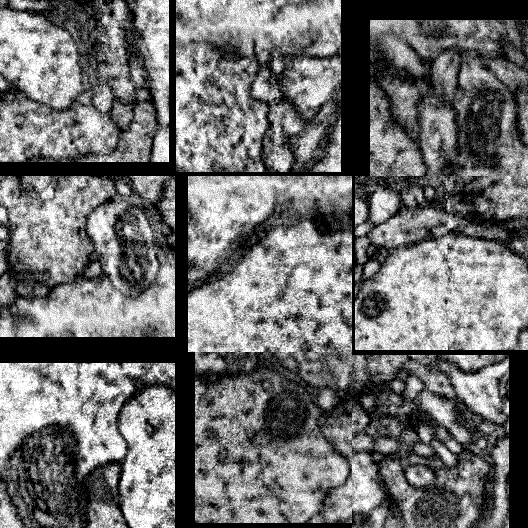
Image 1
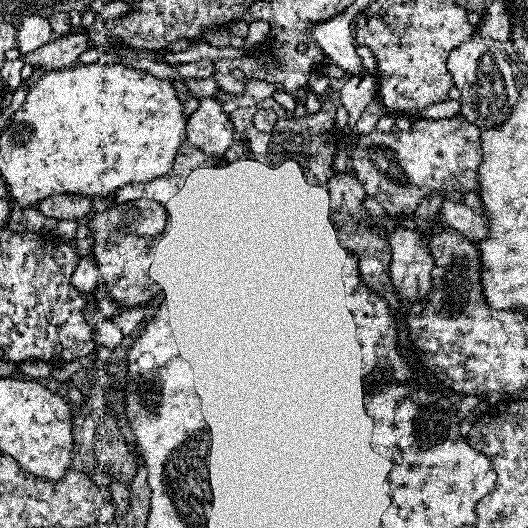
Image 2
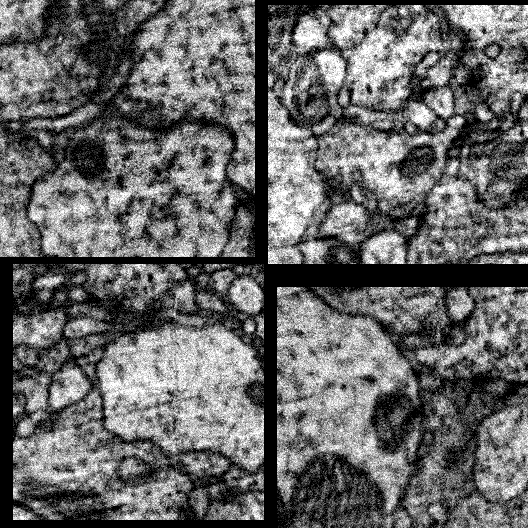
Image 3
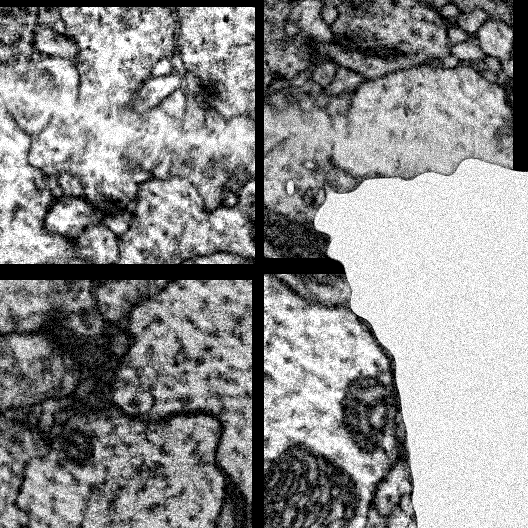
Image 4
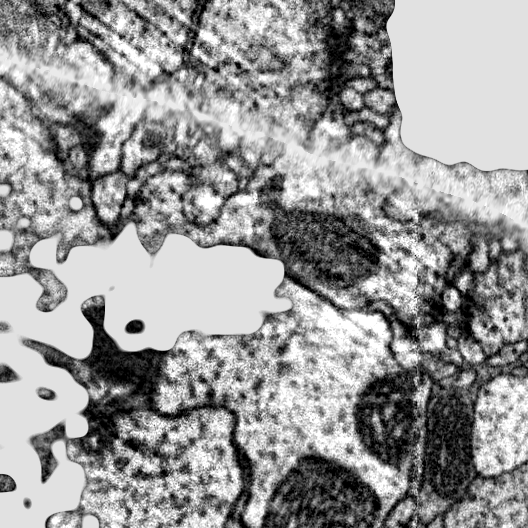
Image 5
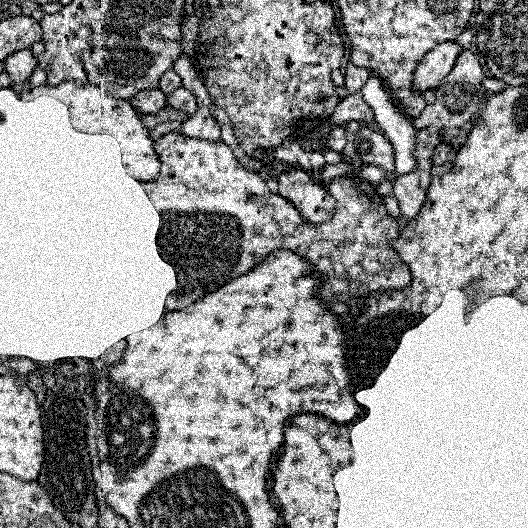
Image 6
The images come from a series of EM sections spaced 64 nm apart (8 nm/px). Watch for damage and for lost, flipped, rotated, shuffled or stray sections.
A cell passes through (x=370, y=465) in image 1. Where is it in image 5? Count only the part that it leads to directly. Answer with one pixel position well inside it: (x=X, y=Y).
(x=328, y=130)

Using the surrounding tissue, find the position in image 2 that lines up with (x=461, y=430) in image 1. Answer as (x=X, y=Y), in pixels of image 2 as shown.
(x=313, y=73)

